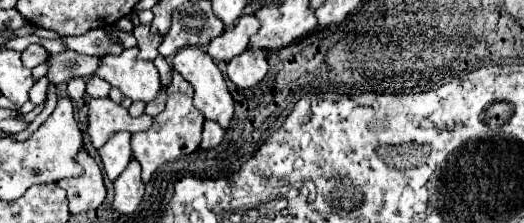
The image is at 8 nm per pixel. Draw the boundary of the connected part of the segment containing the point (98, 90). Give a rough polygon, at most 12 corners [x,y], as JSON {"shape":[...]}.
{"shape":[[93,75],[85,81],[89,97],[109,97],[111,85]]}

